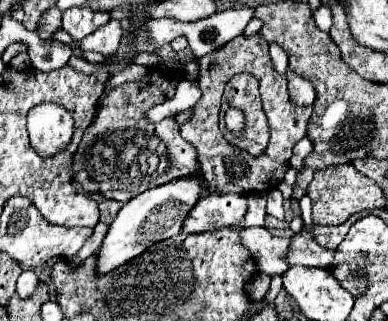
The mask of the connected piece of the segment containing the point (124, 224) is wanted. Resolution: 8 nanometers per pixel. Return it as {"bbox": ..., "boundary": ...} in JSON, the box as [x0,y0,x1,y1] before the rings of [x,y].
{"bbox":[97,178,201,276],"boundary":[[[181,178],[161,188],[141,192],[141,196],[135,196],[133,200],[125,202],[123,208],[117,212],[115,220],[109,224],[109,230],[97,252],[97,276],[109,274],[111,270],[119,268],[121,264],[127,264],[129,260],[145,252],[151,244],[167,240],[177,232],[181,232],[183,220],[189,214],[189,210],[197,204],[199,196],[201,196],[201,180]]]}

